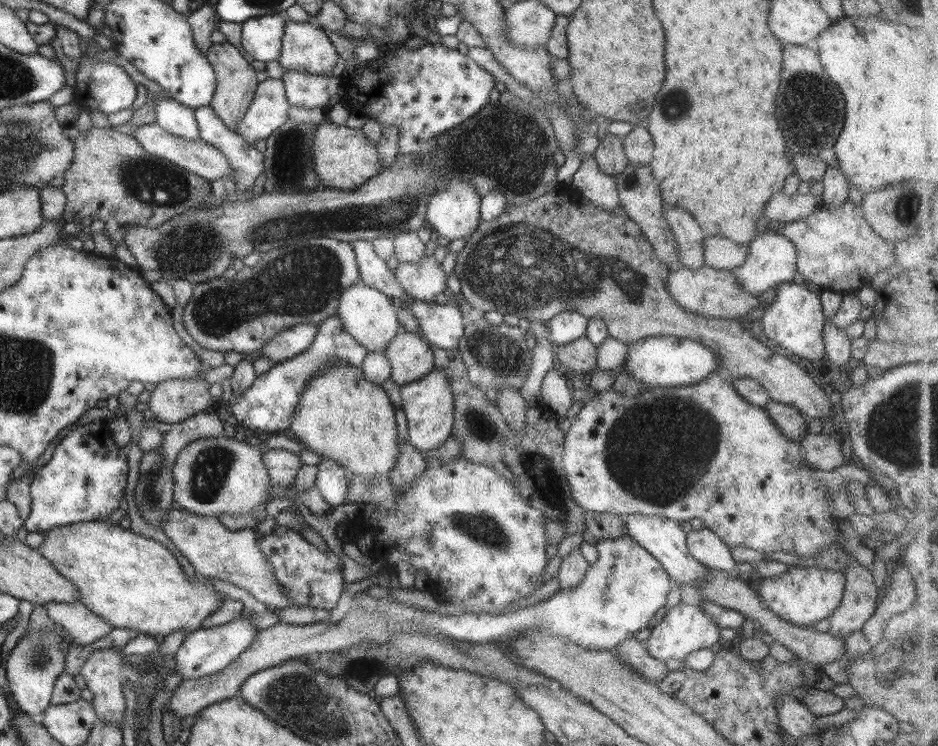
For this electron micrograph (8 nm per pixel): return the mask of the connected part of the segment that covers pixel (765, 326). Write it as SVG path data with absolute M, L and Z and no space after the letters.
M793 281L777 284L775 292L775 300L759 318L764 335L799 358L813 361L821 359L824 355L821 330L827 320L823 318L817 294Z

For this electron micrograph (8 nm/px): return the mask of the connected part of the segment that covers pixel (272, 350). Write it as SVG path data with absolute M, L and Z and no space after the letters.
M296 324L287 330L275 334L261 346L261 357L269 358L274 363L301 354L311 344L317 332L316 324Z

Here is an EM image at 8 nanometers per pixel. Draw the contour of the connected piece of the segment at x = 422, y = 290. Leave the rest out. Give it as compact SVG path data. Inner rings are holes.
M425 255L417 263L399 263L393 274L397 283L413 300L433 302L437 294L445 290L445 272L433 255Z

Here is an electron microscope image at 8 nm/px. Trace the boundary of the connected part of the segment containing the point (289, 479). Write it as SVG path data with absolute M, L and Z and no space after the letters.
M282 449L268 450L262 454L263 466L273 486L291 488L297 470L302 465L298 456Z

